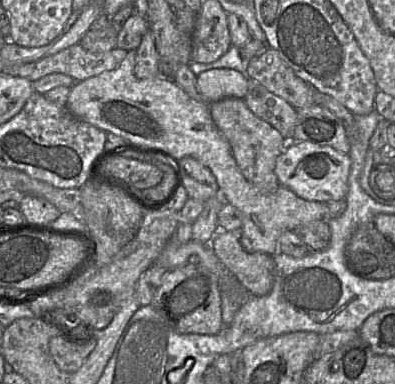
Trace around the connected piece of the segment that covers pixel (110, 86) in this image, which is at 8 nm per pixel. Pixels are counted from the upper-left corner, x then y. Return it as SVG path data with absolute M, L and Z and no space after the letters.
M128 51L118 68L83 81L76 81L70 88L66 107L77 118L104 130L123 137L128 142L158 147L178 160L193 157L211 170L215 176L220 194L224 200L237 208L242 214L242 226L239 230L240 242L249 253L260 252L274 256L279 252L278 240L282 233L294 231L298 227L317 220L326 220L326 204L298 197L285 186L280 185L276 192L267 194L257 190L241 173L232 154L228 140L215 125L210 106L192 99L172 79L158 75L148 79L139 79L134 74L136 51Z

